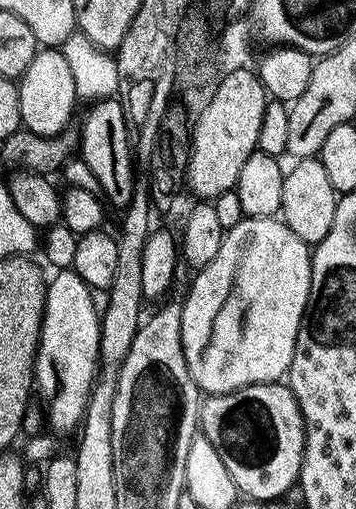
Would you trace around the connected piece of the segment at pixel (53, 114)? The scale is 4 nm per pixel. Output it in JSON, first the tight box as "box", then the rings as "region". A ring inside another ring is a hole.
{"box":[18,48,79,136],"region":[[[42,48],[28,64],[18,82],[18,95],[20,96],[20,116],[25,129],[48,136],[58,134],[71,125],[74,114],[74,102],[79,101],[76,90],[76,81],[72,78],[71,69],[62,55],[61,49]]]}

